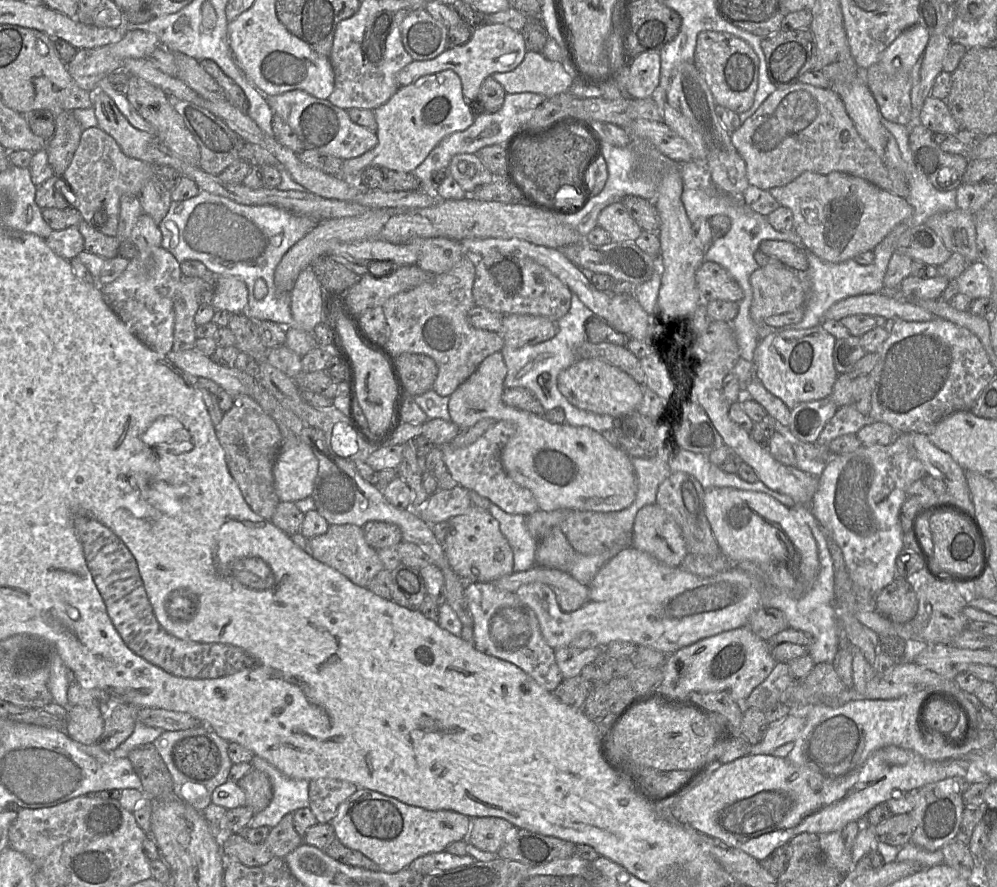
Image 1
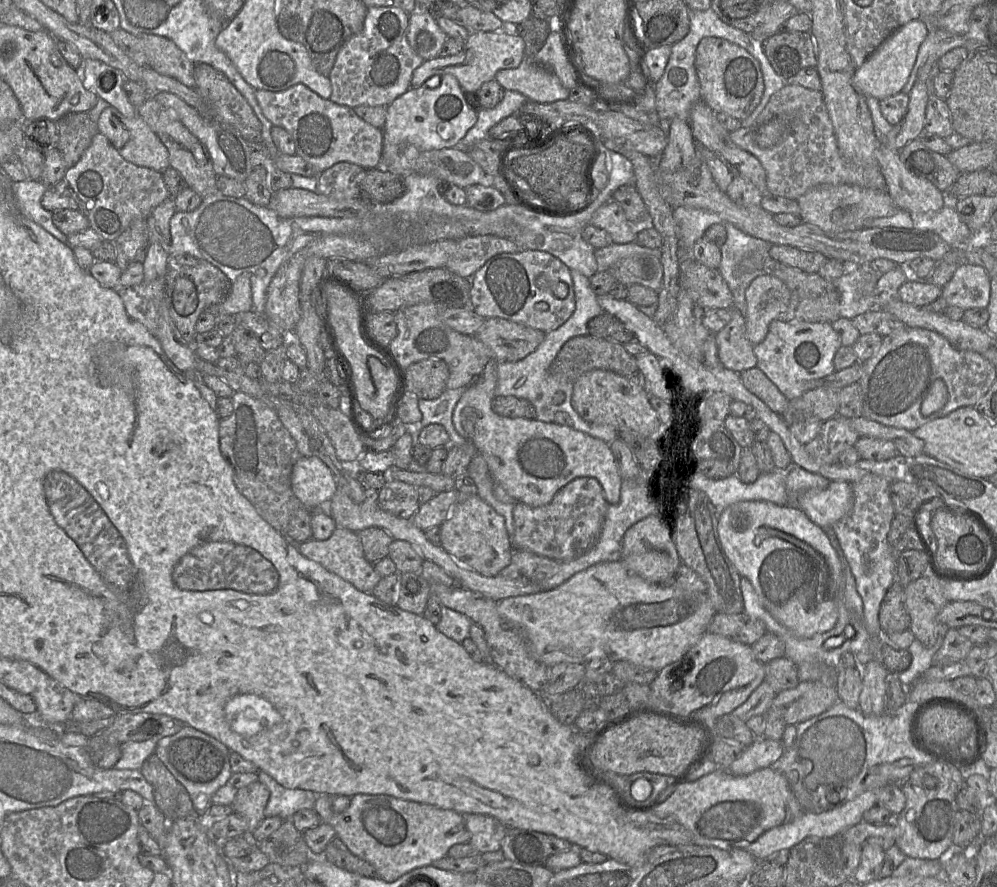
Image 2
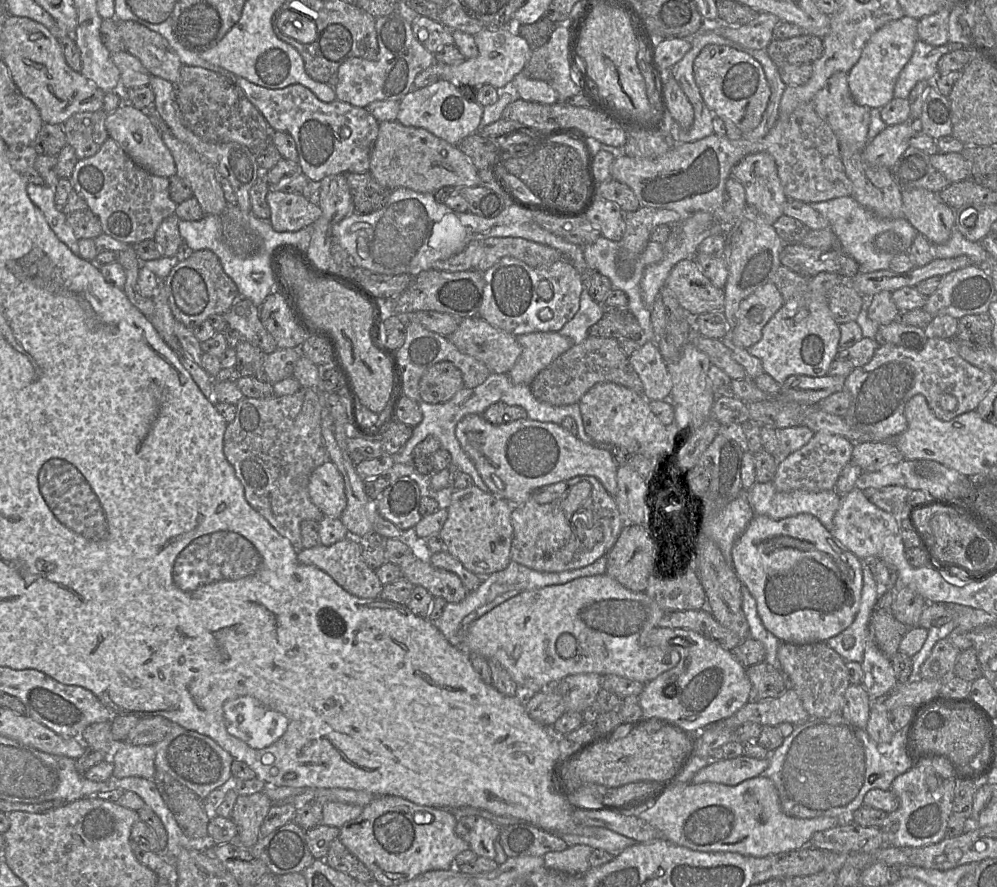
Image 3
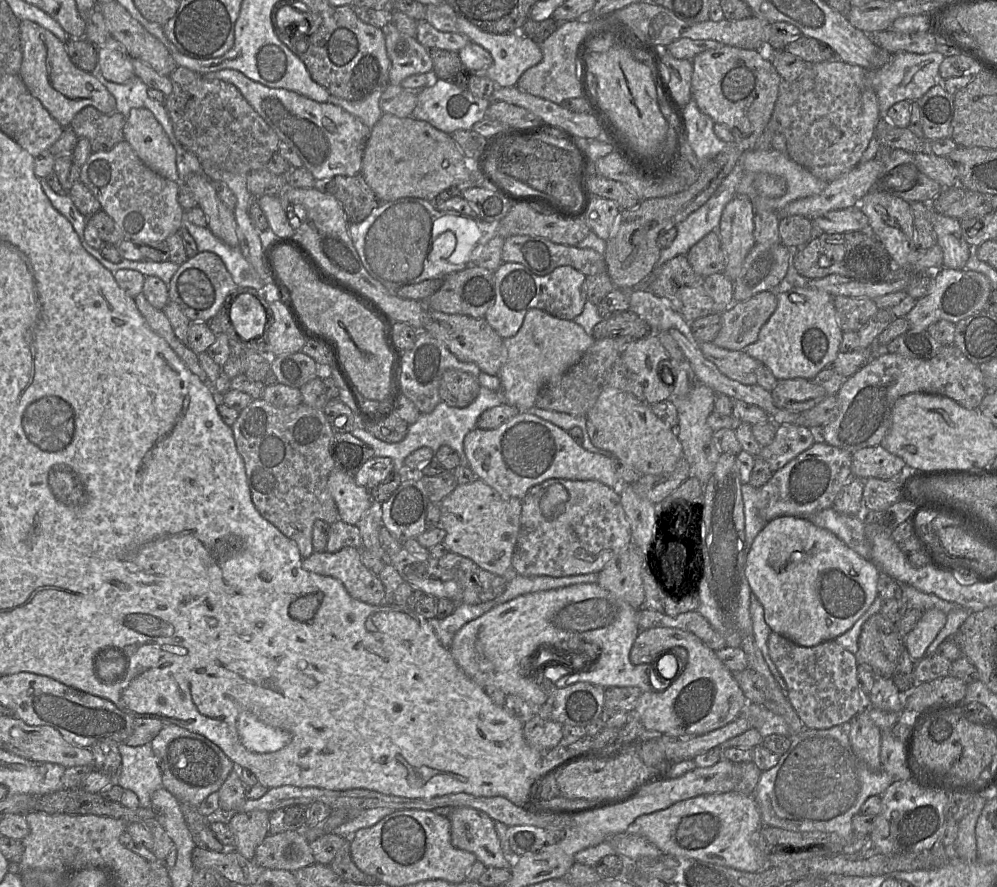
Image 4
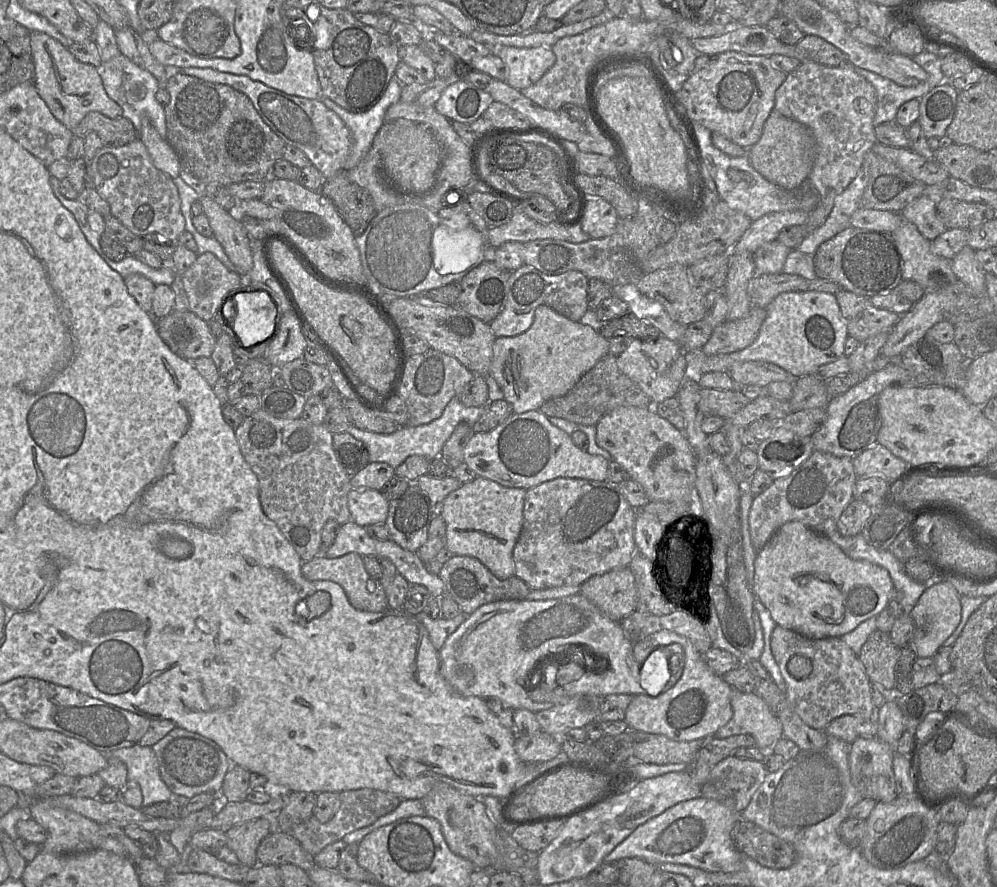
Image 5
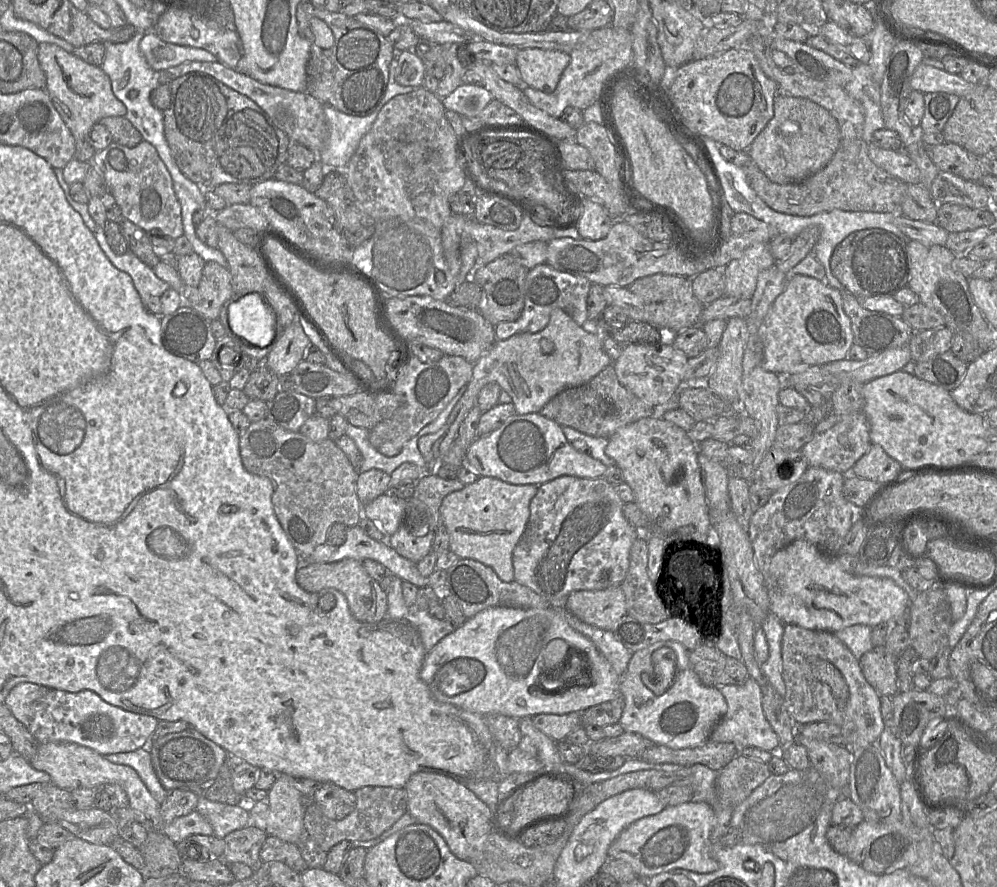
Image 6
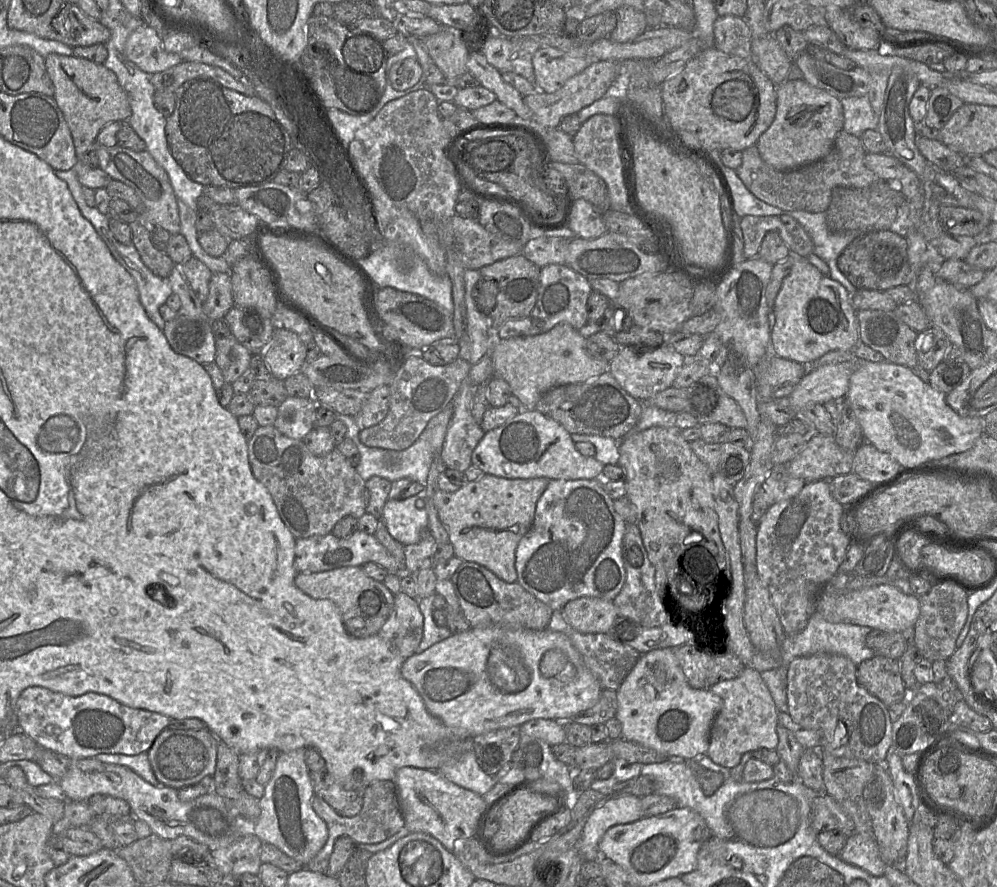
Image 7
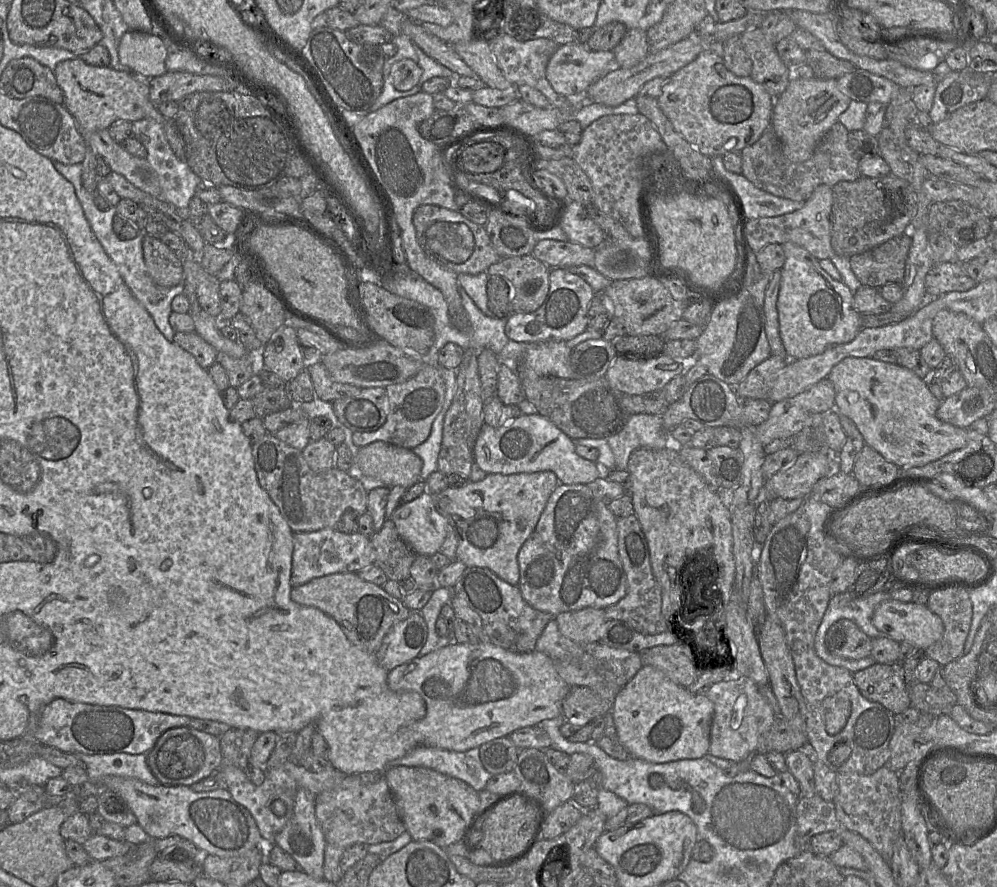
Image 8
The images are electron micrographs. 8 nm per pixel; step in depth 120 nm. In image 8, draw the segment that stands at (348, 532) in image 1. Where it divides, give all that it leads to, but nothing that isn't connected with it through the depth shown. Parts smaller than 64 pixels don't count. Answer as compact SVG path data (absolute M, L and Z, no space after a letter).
M356 572L316 577L291 588L290 597L301 606L318 608L331 616L352 644L375 656L389 630L396 623L407 619L411 613L401 599L390 595L383 586L362 579Z

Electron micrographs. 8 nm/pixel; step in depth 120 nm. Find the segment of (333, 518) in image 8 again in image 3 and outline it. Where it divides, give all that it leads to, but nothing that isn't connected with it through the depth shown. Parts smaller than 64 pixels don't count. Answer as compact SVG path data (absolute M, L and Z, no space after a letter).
M301 387L296 393L287 396L275 396L264 399L243 397L236 404L236 416L234 421L229 423L226 427L224 433L224 454L228 462L233 466L237 478L243 485L247 502L253 507L253 509L262 515L279 534L287 538L298 552L303 549L304 547L302 544L300 529L301 523L305 520L315 520L319 522L324 517L324 514L313 504L309 497L309 479L312 472L317 467L330 461L321 432L321 405L319 403L317 392L312 388Z

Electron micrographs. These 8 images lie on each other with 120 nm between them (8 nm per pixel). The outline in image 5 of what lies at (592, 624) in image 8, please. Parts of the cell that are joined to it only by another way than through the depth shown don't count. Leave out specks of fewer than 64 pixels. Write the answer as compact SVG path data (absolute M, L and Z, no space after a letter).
M629 566L592 576L581 584L580 593L615 621L637 608L637 586Z

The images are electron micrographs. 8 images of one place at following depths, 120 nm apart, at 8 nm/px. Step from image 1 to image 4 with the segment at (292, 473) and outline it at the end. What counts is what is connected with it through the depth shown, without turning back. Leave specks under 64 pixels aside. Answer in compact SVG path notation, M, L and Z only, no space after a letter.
M342 469L331 471L327 486L337 505L339 519L348 524L356 525L374 504L370 491Z

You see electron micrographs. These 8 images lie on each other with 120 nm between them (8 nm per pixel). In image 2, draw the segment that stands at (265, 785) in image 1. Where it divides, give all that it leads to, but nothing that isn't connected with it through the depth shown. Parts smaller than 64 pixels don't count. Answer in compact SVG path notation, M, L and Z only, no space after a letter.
M259 780L237 790L232 803L233 812L247 820L247 833L252 833L265 818L264 810L270 791Z

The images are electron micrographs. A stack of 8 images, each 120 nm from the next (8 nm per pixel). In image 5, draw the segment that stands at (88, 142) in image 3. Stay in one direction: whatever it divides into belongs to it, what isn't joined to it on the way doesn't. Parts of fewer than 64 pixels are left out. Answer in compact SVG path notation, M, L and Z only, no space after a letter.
M89 112L71 131L82 137L94 131L105 147L120 147L138 139L137 131L129 119L123 116L109 118L99 112Z

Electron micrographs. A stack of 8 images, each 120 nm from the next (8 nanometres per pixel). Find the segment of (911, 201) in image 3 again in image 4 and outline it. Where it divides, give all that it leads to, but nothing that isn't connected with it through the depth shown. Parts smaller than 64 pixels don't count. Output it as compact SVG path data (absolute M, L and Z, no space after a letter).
M932 210L931 223L936 234L936 243L943 252L943 267L964 269L974 249L963 237L960 220Z

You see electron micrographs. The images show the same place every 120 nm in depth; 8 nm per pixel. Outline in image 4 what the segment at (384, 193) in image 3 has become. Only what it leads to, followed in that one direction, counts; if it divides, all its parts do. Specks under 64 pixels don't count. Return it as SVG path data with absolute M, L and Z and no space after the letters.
M361 174L316 180L314 188L328 192L339 201L349 224L363 221L380 204Z

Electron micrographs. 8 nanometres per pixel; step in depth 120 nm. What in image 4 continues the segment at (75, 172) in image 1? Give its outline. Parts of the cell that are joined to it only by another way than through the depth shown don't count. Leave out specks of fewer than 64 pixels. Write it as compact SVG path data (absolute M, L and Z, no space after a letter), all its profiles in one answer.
M125 140L108 151L92 152L81 168L79 181L93 193L101 210L113 219L124 240L135 244L162 242L182 227L184 210L178 203L180 183L163 178L148 168Z

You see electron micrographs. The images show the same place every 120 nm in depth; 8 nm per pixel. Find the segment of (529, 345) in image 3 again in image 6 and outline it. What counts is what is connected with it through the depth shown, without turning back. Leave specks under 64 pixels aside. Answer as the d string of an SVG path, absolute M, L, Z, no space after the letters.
M560 308L553 309L543 330L496 340L490 350L474 363L472 379L446 423L437 432L419 439L418 447L427 463L427 473L436 475L436 469L444 463L462 422L477 405L479 392L486 384L500 385L511 396L516 414L539 413L553 397L565 389L589 382L610 364L613 361L604 350L601 337L585 331Z

